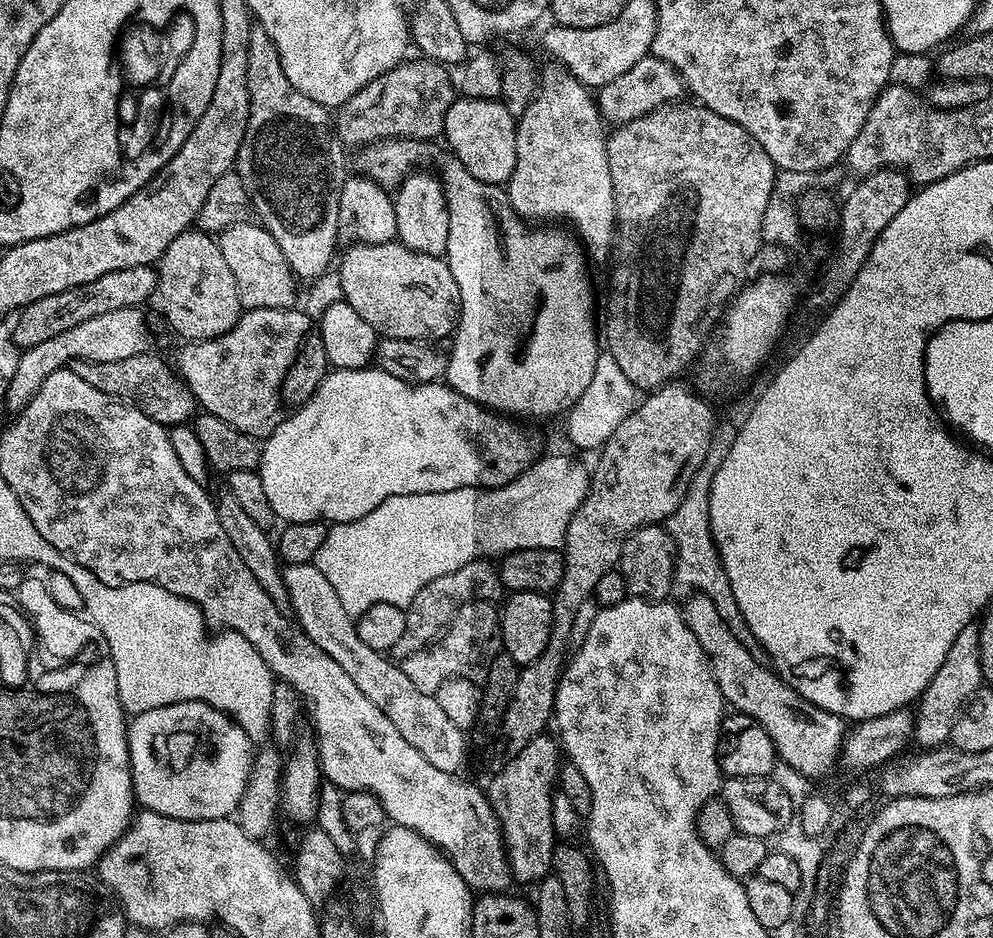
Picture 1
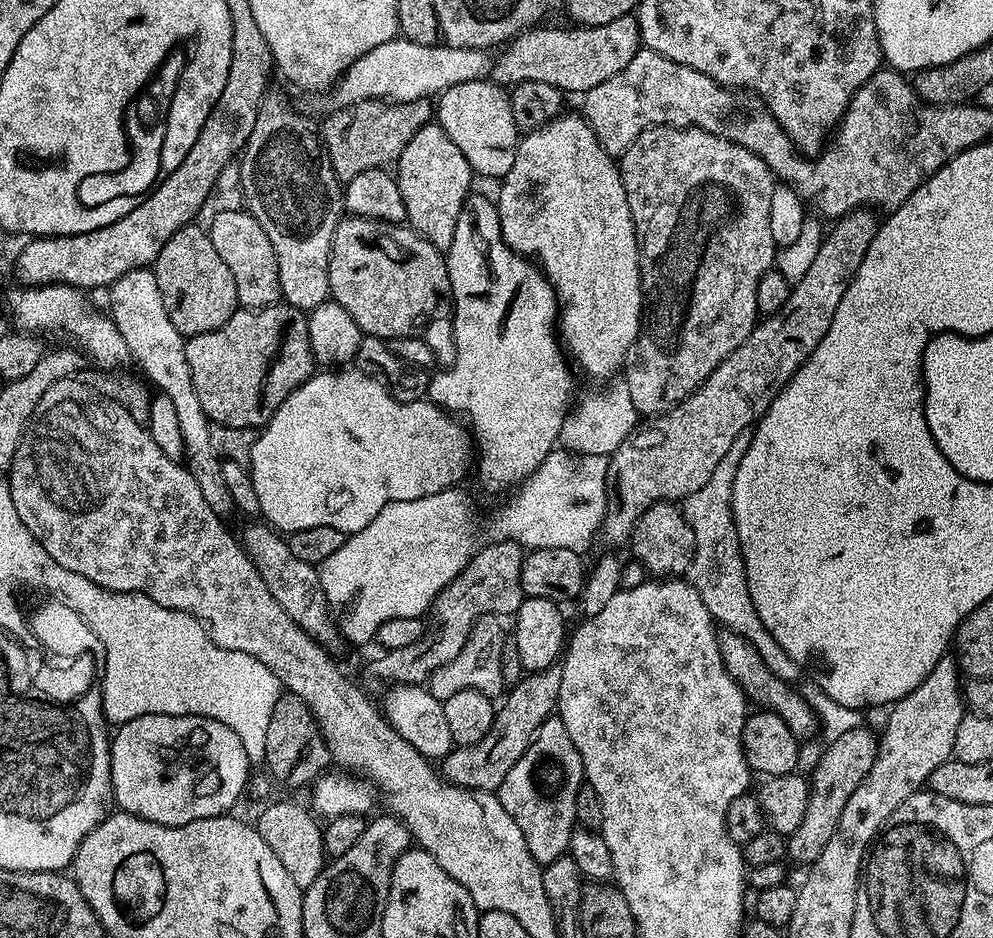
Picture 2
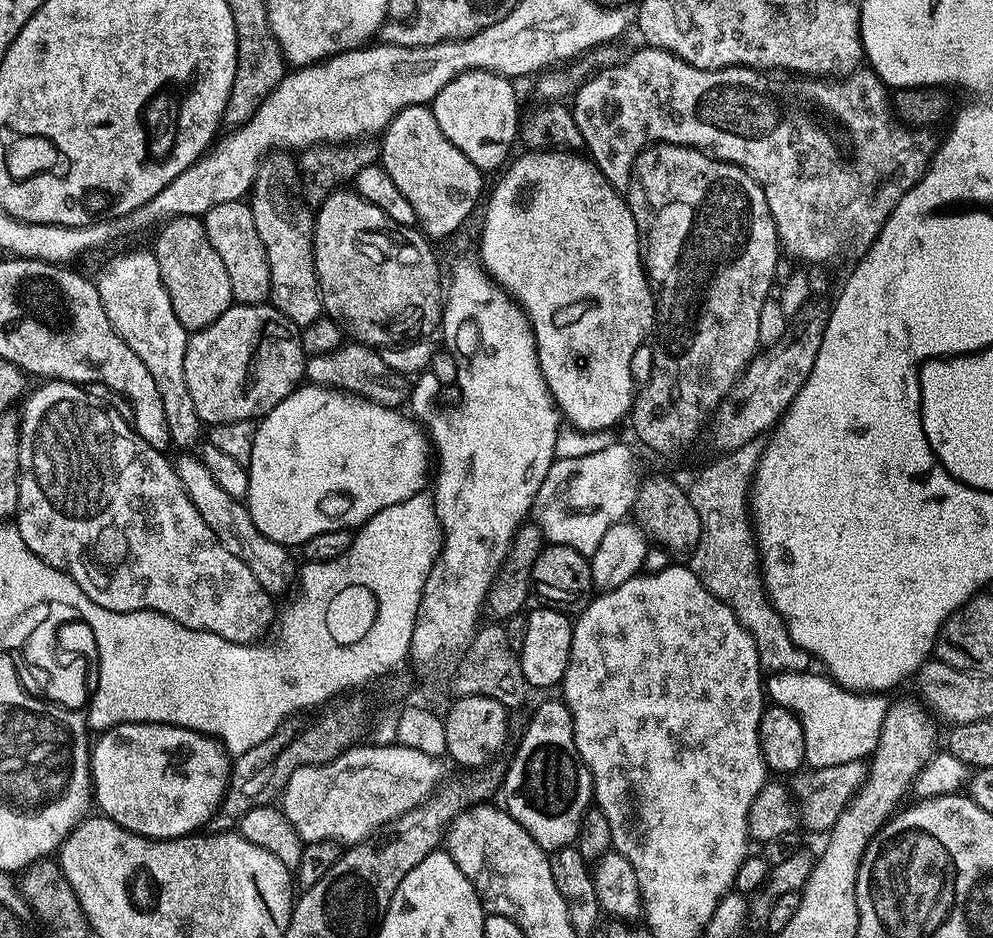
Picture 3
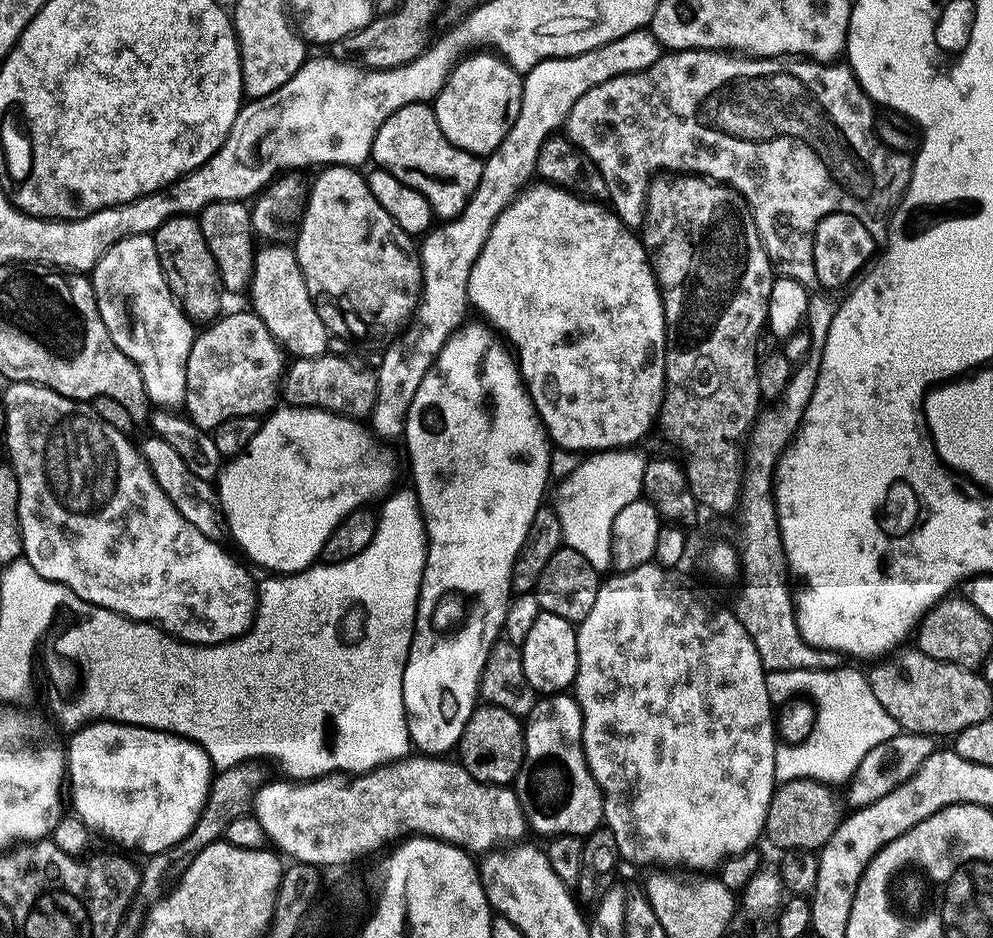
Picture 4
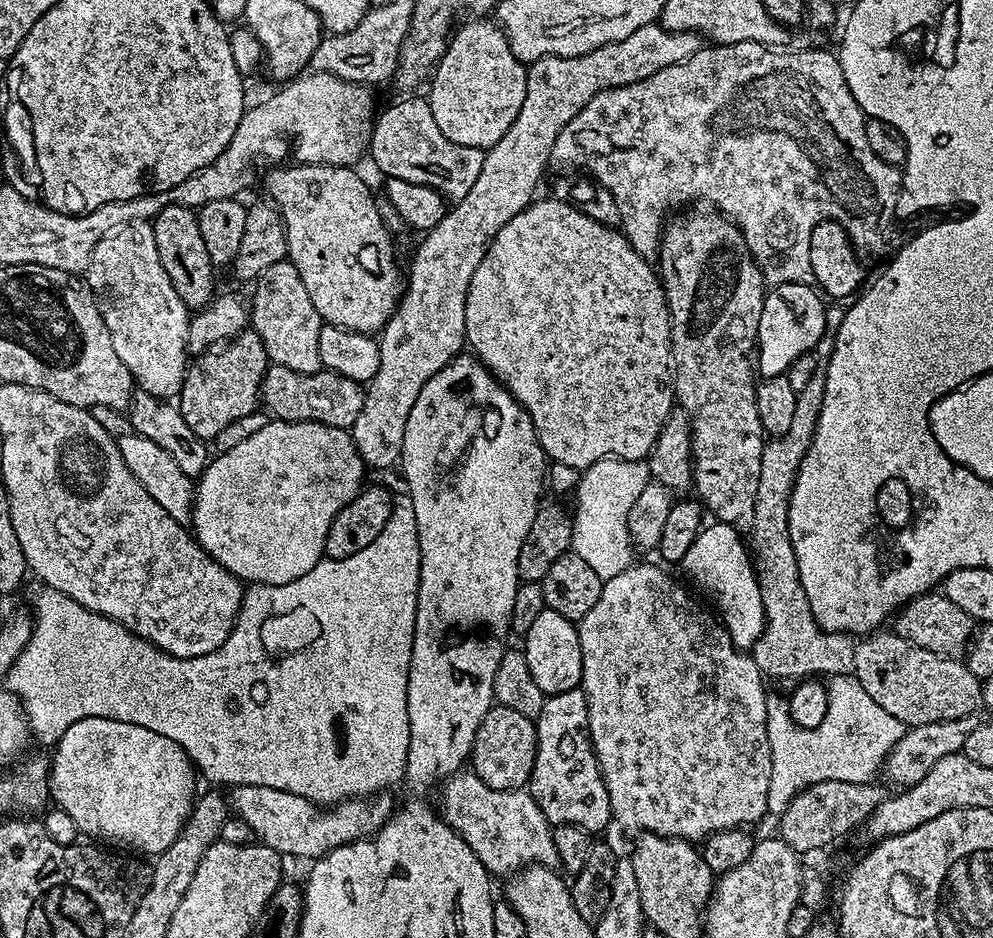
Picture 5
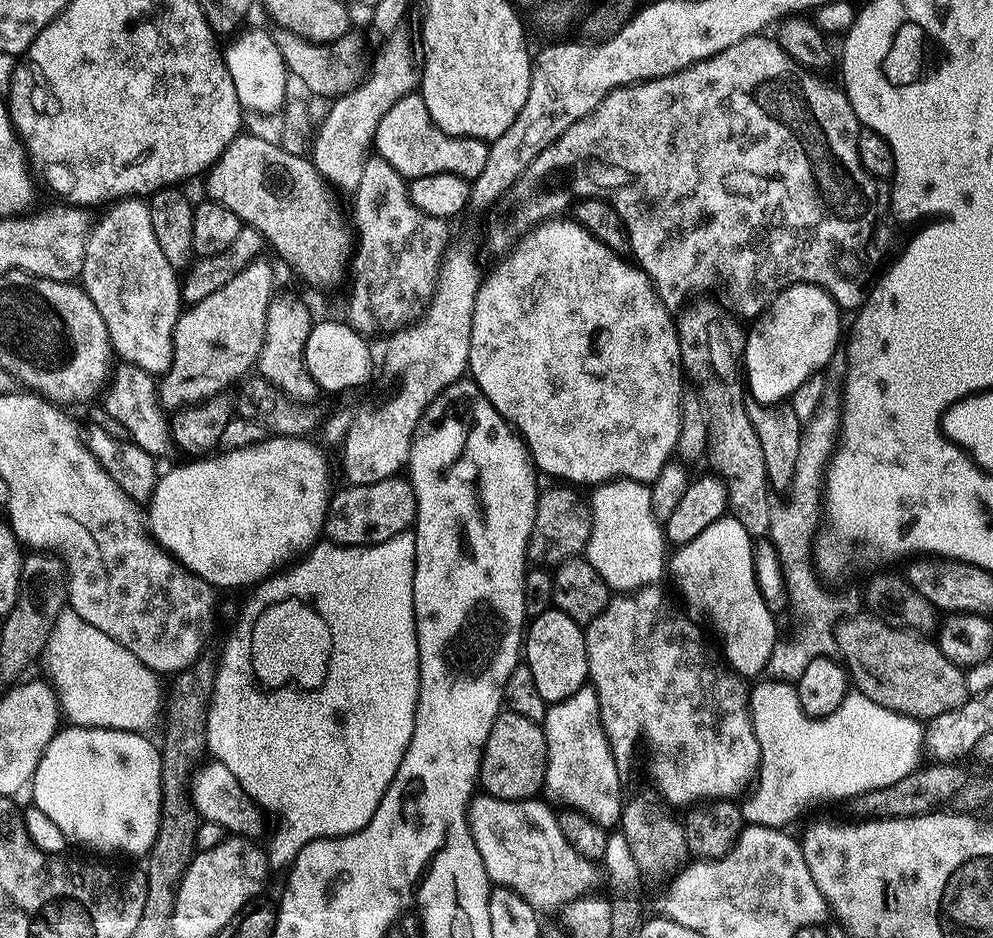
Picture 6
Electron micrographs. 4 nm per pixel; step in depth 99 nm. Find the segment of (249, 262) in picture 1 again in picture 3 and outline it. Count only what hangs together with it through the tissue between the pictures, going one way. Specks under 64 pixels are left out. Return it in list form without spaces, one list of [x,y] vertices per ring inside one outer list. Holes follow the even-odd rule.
[[[244,200],[222,202],[214,206],[203,217],[206,226],[206,238],[210,238],[210,246],[218,250],[218,258],[222,258],[226,266],[226,274],[230,277],[230,290],[233,301],[237,304],[263,304],[272,295],[270,290],[270,266],[266,262],[266,246],[262,246],[262,238],[258,238],[258,226],[254,226],[254,214],[251,203]]]

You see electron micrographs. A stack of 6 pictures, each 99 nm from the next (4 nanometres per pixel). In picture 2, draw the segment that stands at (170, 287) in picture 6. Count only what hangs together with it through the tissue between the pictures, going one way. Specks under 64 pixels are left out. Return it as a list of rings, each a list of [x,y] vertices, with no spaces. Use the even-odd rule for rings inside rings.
[[[151,267],[130,270],[130,274],[122,274],[122,278],[111,284],[108,294],[108,300],[112,303],[110,318],[116,324],[118,334],[126,338],[131,359],[134,364],[136,360],[137,366],[141,368],[139,371],[143,379],[159,395],[170,398],[178,414],[178,427],[182,429],[184,467],[194,478],[194,482],[198,482],[198,490],[202,490],[206,506],[210,506],[210,510],[214,510],[217,516],[227,517],[227,512],[233,511],[232,499],[230,490],[226,490],[226,482],[222,479],[220,455],[210,442],[212,424],[202,410],[202,402],[198,402],[198,394],[194,394],[194,382],[190,366],[186,362],[185,337],[174,330],[174,322],[170,322],[170,314],[166,314],[155,271]]]

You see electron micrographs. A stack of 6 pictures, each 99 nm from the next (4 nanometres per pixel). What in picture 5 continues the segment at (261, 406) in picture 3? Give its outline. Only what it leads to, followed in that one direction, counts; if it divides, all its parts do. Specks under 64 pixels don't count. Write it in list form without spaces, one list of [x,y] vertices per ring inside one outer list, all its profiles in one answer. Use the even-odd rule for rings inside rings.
[[[251,330],[239,332],[219,350],[199,353],[184,373],[184,384],[178,397],[178,407],[182,418],[186,418],[186,426],[190,426],[198,438],[212,442],[225,426],[230,426],[230,422],[257,411],[262,378],[269,363],[262,338]]]

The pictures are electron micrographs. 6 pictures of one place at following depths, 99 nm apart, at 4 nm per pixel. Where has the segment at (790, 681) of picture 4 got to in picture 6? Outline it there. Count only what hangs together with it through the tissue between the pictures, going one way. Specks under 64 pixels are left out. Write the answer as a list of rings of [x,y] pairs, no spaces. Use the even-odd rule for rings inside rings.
[[[760,678],[751,685],[748,693],[748,710],[752,714],[754,734],[760,747],[760,770],[750,795],[742,804],[748,824],[784,828],[819,800],[851,801],[854,796],[890,786],[898,782],[898,778],[906,778],[906,774],[916,771],[921,763],[924,745],[924,724],[921,721],[898,714],[894,710],[886,710],[886,706],[870,702],[866,694],[855,690],[849,691],[842,706],[838,706],[834,714],[821,720],[812,720],[805,712],[791,712],[784,708],[784,688],[786,684],[783,680]]]

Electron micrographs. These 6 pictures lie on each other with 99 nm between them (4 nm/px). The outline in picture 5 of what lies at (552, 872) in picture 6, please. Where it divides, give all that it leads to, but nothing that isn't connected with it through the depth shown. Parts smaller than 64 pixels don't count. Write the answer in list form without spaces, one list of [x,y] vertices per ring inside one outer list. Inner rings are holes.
[[[461,770],[443,781],[439,792],[440,815],[463,838],[466,846],[474,850],[489,874],[496,875],[497,872],[504,878],[529,864],[552,866],[557,863],[552,837],[553,825],[549,824],[542,810],[538,810],[528,791],[490,790],[490,786],[476,777],[475,772]]]

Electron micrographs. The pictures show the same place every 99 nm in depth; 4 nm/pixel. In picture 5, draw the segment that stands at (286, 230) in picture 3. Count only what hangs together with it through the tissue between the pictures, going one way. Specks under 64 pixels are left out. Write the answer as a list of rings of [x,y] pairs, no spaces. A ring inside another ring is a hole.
[[[285,258],[262,270],[262,274],[254,281],[254,287],[256,289],[252,292],[252,300],[250,299],[250,328],[258,334],[258,338],[262,338],[262,346],[266,346],[269,361],[278,366],[286,366],[286,370],[294,370],[298,374],[321,371],[318,334],[323,332],[325,323],[320,319],[318,310],[314,310],[314,302],[310,302],[310,294],[306,294],[306,286],[302,286],[302,278],[298,278],[298,270],[294,270],[292,261]]]

